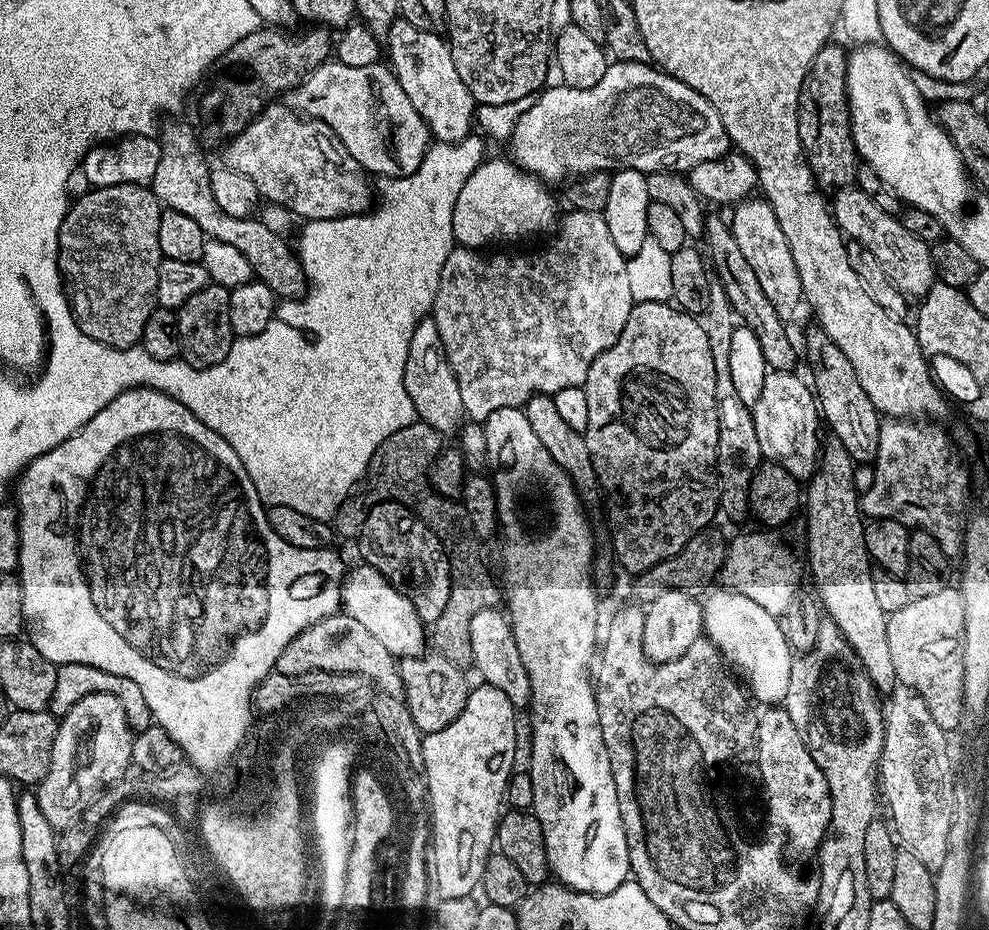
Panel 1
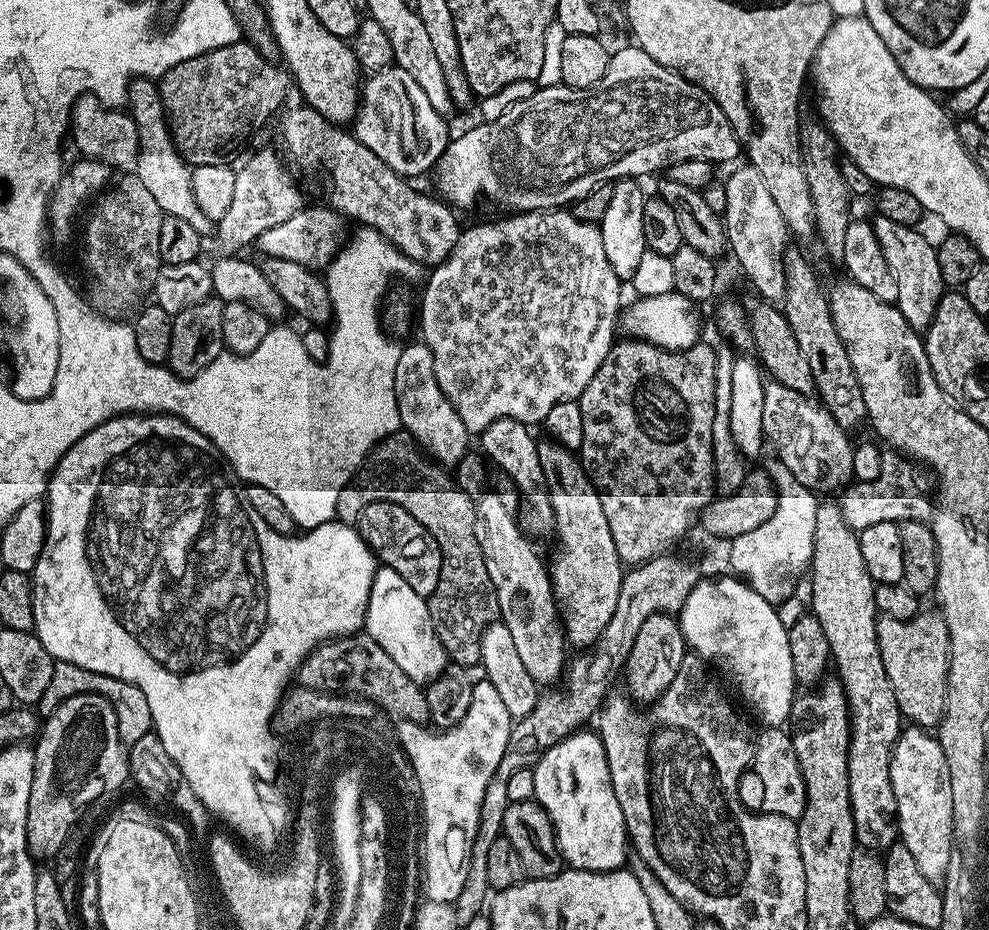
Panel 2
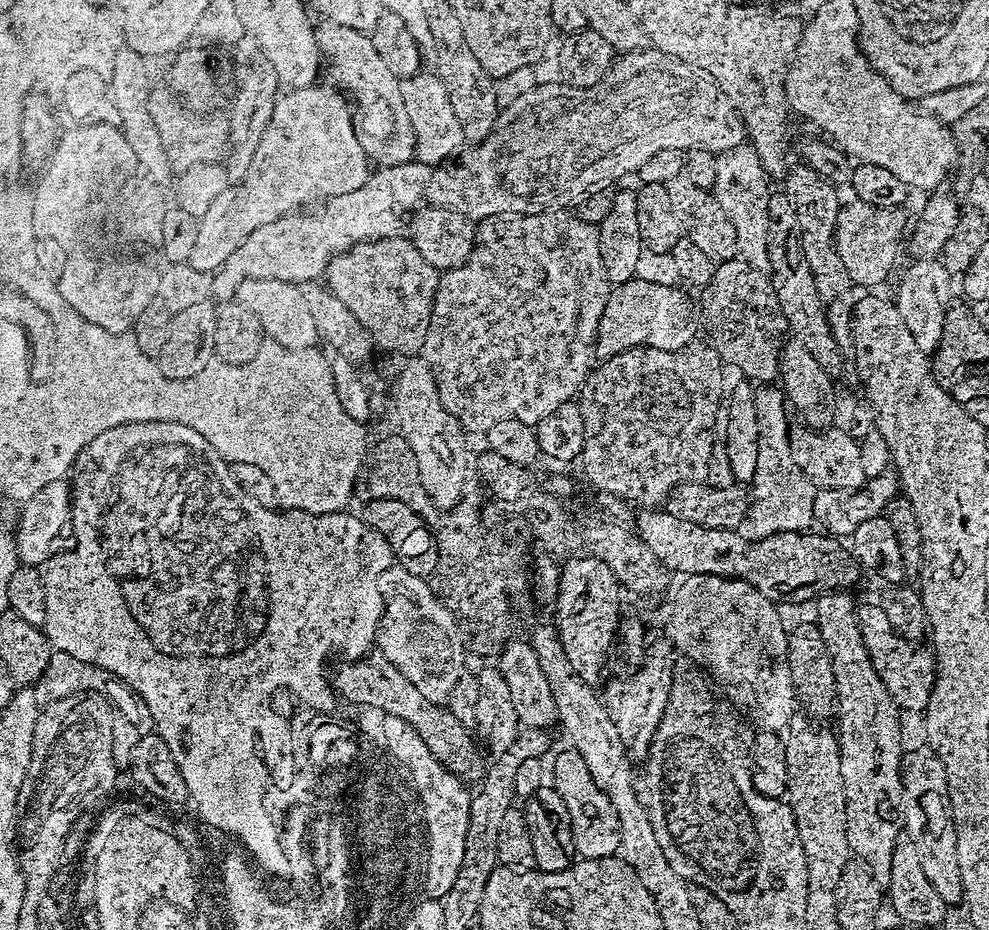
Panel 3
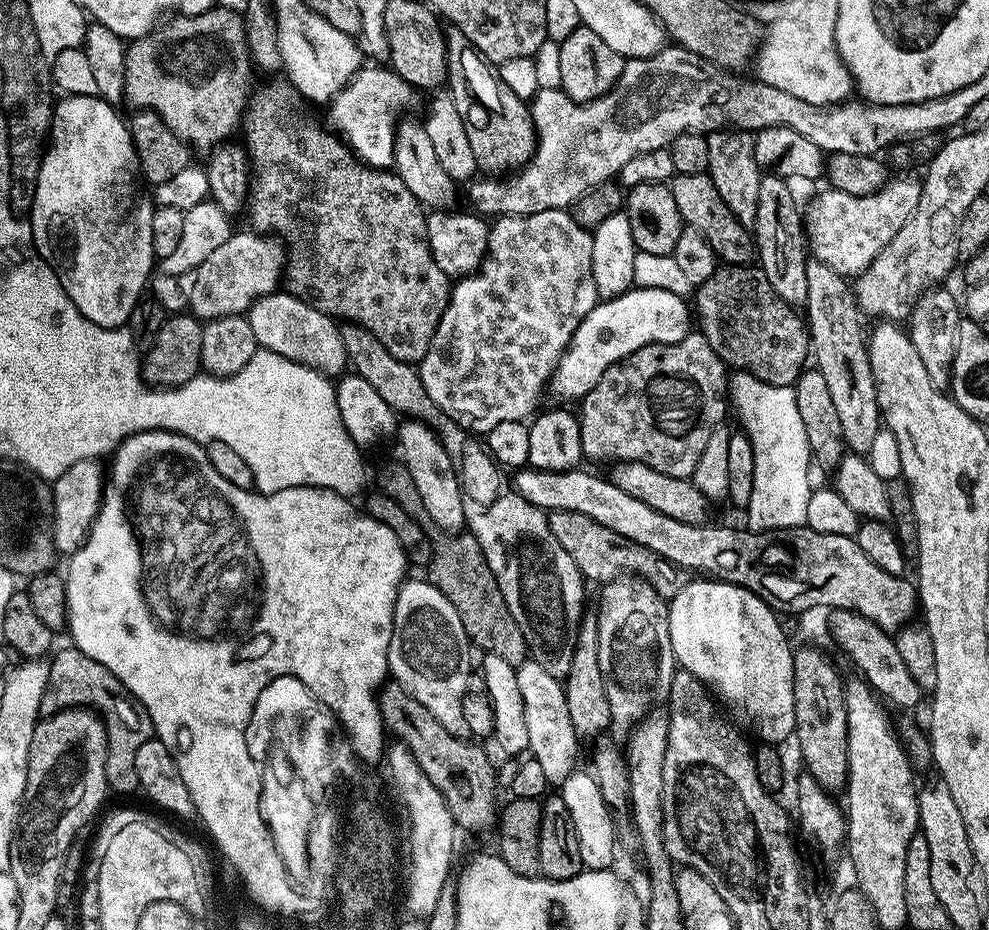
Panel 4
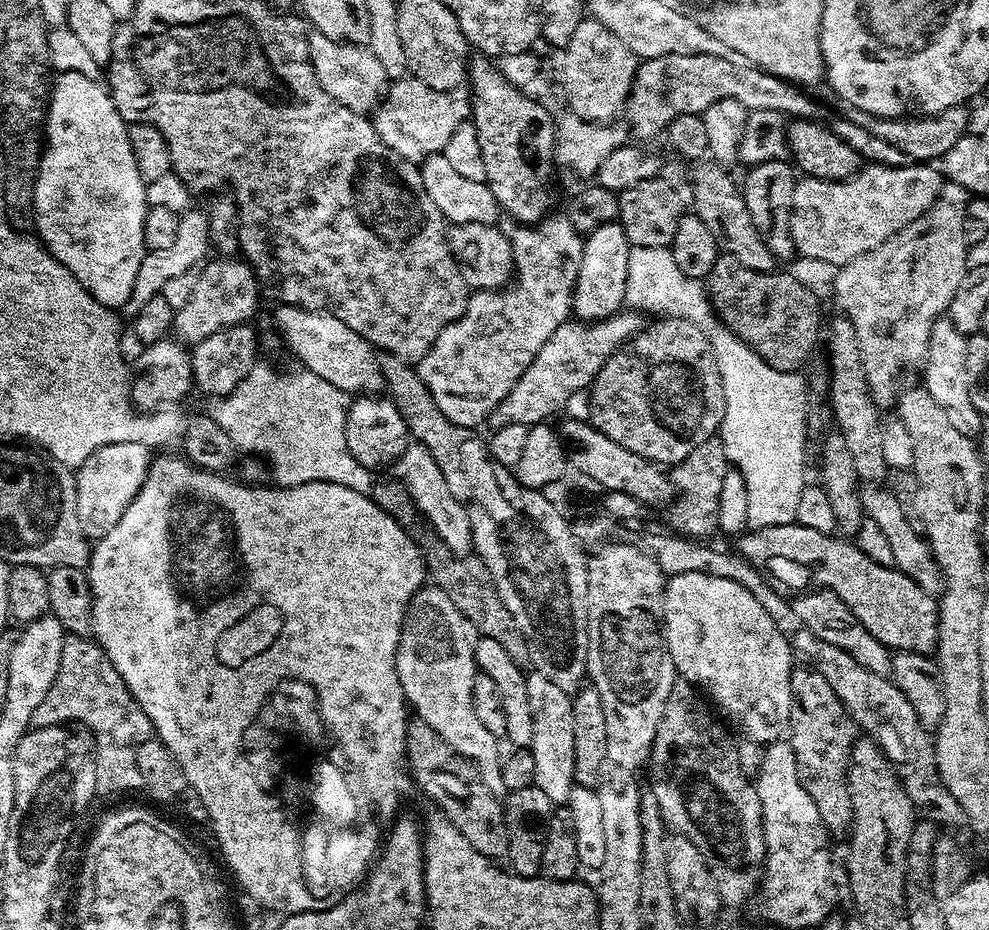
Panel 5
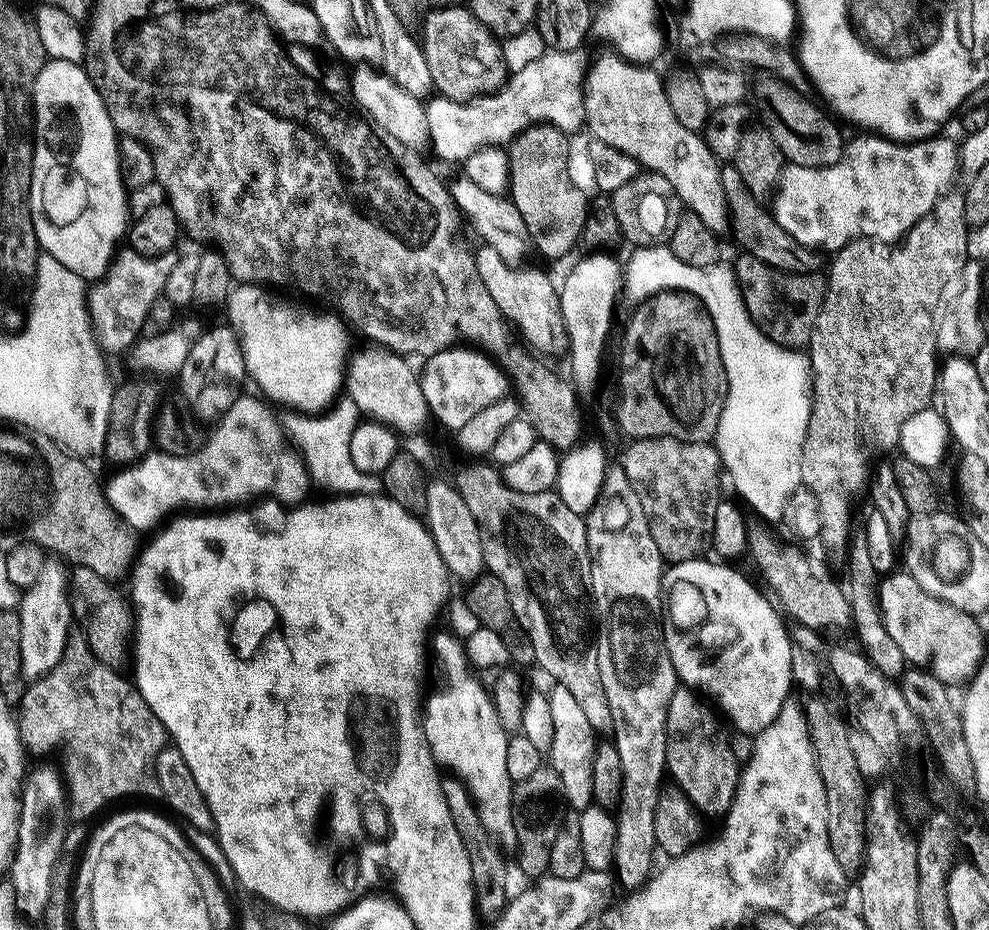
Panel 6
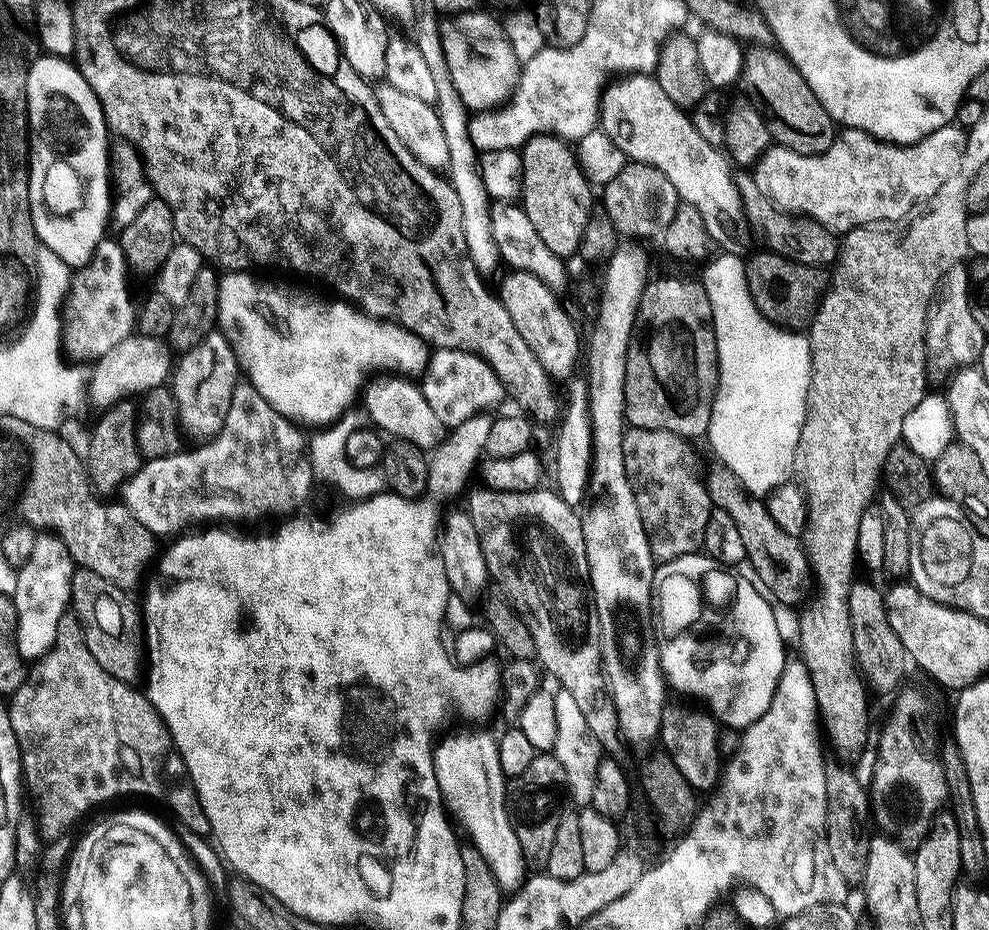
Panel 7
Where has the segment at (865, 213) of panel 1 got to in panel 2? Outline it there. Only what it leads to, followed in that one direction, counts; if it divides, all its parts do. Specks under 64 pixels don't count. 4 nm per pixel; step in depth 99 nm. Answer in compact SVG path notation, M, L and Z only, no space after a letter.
M877 215L875 219L871 221L872 229L882 246L886 266L890 266L898 282L898 298L894 306L910 327L927 330L934 318L934 310L938 310L938 302L946 291L942 270L938 270L936 244L928 241L920 230L902 226L902 222L890 222L890 218L882 215Z

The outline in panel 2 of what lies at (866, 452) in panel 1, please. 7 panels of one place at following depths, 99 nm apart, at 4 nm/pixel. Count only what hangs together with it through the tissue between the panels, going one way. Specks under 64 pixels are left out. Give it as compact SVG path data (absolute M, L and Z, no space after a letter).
M794 246L786 248L784 266L786 290L782 311L786 322L790 322L790 330L794 330L794 339L798 341L802 355L806 357L810 374L814 374L815 395L834 418L834 422L838 422L838 426L853 430L860 423L865 423L868 411L862 398L862 386L858 386L854 366L850 366L850 354L846 354L846 346L842 338L838 338L838 330L834 330L827 293L823 287L820 289L820 280L816 277L811 262Z

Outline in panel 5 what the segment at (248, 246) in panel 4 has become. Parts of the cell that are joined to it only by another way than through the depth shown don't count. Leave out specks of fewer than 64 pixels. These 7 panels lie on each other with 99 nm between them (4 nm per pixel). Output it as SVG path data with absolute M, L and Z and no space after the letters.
M240 258L215 259L209 259L200 268L198 286L194 286L194 294L190 302L186 302L186 306L175 309L172 327L175 339L179 340L181 345L194 346L202 342L202 338L210 334L218 334L218 330L251 321L250 318L256 310L258 285L248 263Z

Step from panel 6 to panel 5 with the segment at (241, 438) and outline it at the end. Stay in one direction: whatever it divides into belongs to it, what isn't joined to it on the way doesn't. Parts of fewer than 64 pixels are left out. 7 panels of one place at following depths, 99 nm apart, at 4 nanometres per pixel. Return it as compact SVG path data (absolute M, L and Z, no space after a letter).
M138 442L102 446L75 469L76 512L85 529L91 530L92 527L96 527L104 528L100 530L112 530L119 525L120 519L124 517L124 511L135 500L136 492L148 476L148 452L149 445Z

